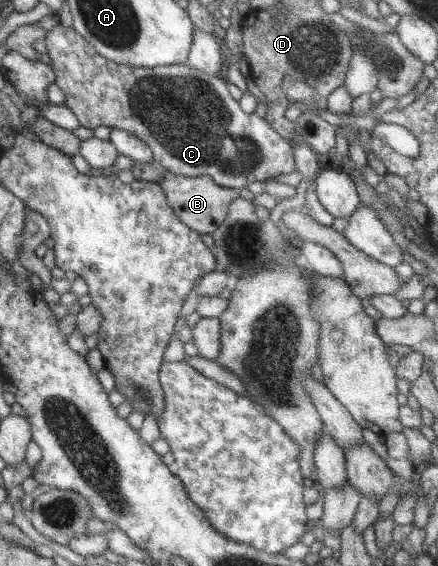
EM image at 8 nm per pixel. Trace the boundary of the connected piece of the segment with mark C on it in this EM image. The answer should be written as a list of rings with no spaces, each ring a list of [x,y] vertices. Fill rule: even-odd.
[[[59,23],[47,30],[44,43],[49,67],[54,73],[52,85],[65,94],[63,105],[73,112],[75,120],[89,130],[108,126],[132,134],[149,147],[153,161],[171,174],[209,177],[217,186],[239,190],[250,182],[263,182],[293,172],[290,141],[278,135],[264,118],[243,112],[237,100],[229,95],[220,76],[204,74],[185,64],[154,68],[120,66],[97,54],[83,37]]]

